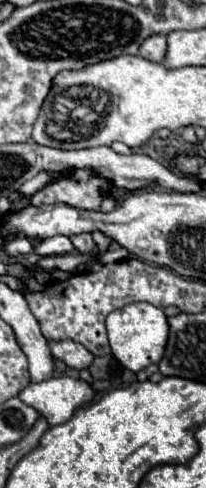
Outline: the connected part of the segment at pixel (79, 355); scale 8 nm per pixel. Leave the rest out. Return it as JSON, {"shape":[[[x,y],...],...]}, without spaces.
{"shape":[[[50,341],[50,351],[56,359],[64,361],[68,367],[72,369],[86,369],[92,361],[94,361],[94,355],[80,343],[74,343],[74,341]]]}

